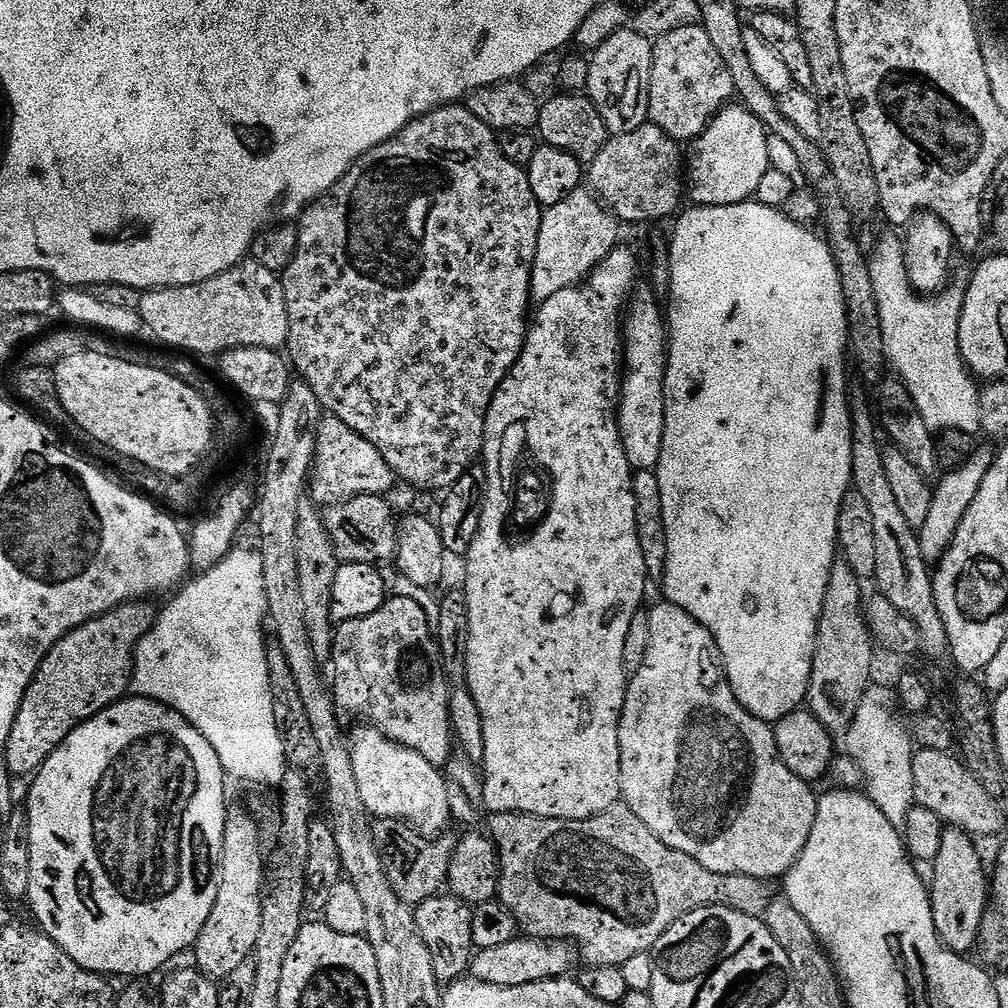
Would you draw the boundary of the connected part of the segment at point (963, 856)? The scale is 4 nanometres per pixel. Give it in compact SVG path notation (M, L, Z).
M952 830L944 837L938 859L944 867L940 880L931 881L930 891L938 905L938 920L943 931L976 932L984 927L990 907L990 876L984 873L984 864L980 861L980 852L972 845L973 837L964 830Z

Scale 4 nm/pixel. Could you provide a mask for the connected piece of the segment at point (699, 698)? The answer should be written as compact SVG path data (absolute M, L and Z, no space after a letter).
M679 610L680 612L656 612L648 620L648 649L644 652L644 665L640 669L635 669L634 675L631 677L630 683L628 685L628 701L624 707L624 719L622 721L622 736L626 741L626 780L630 785L632 784L632 796L636 801L634 801L635 807L638 809L640 817L644 819L650 827L652 827L660 836L665 838L671 838L677 845L683 847L685 852L689 852L691 856L696 857L701 863L706 865L711 872L719 872L723 876L731 876L733 878L740 877L746 878L750 875L759 876L761 878L767 878L767 876L780 876L779 878L787 877L788 871L798 862L798 858L802 854L802 850L806 846L806 842L810 838L810 834L814 830L814 822L816 821L816 815L820 809L820 800L818 799L818 792L811 788L809 781L805 777L801 776L799 772L793 770L786 763L785 757L782 755L781 748L776 741L776 733L774 731L773 725L767 724L763 720L765 717L763 715L755 716L748 708L743 708L740 705L740 700L736 697L736 692L732 689L732 684L728 681L728 652L730 656L730 648L727 643L722 639L721 633L717 631L716 624L712 620L706 619L702 614L697 612L689 612L687 610Z

